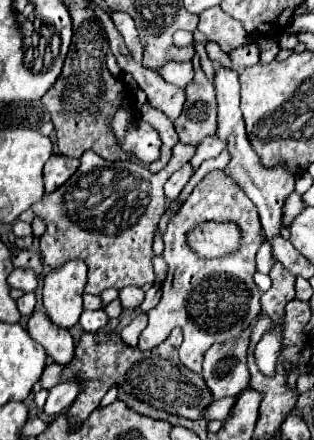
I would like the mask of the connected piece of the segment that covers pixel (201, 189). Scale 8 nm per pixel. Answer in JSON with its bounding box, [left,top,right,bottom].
[139,170,261,373]

